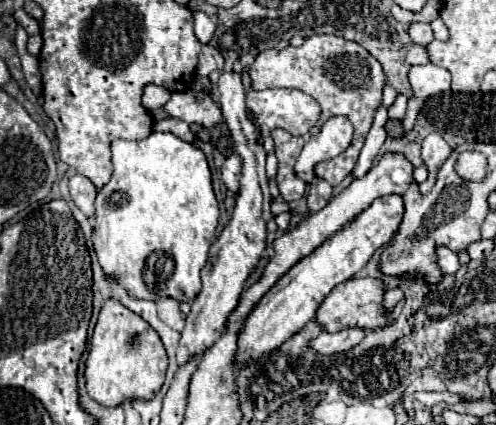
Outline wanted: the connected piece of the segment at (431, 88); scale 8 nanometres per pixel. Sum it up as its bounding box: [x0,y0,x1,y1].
[404,64,450,130]

